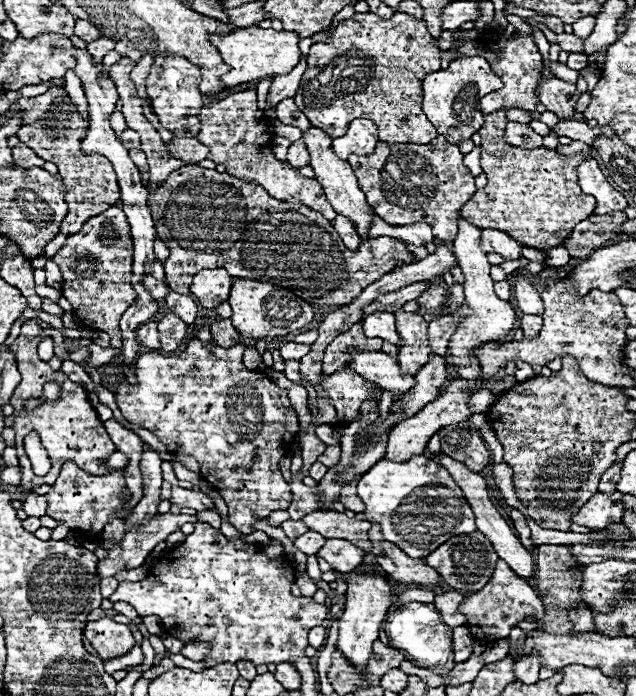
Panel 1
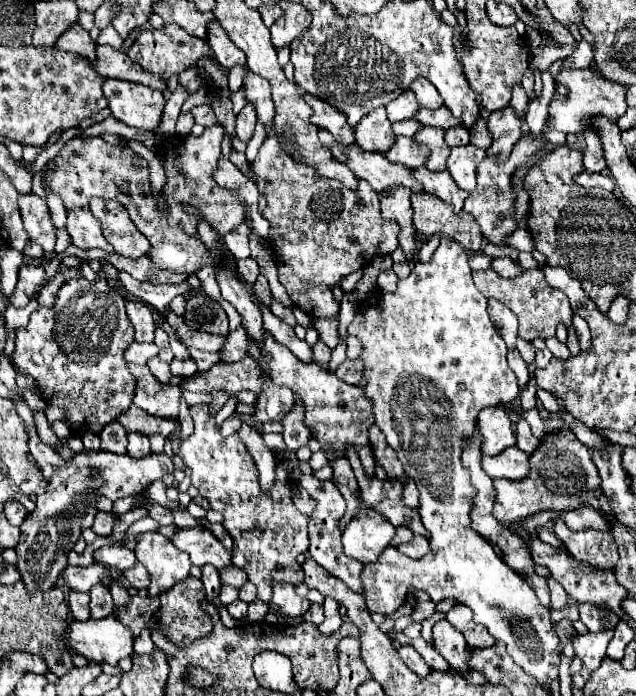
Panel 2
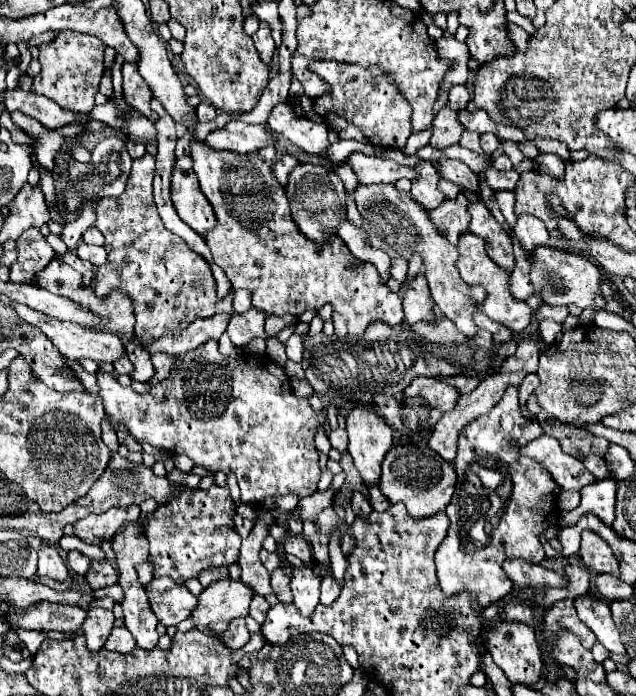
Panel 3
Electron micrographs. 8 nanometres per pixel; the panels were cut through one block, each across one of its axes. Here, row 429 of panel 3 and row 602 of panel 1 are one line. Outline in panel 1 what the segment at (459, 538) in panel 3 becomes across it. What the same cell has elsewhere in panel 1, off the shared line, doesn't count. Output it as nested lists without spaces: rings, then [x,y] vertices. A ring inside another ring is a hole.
[[[498,560],[496,572],[490,578],[490,584],[486,584],[482,592],[466,596],[466,600],[460,606],[460,612],[466,616],[466,624],[474,634],[474,638],[500,640],[500,638],[506,638],[510,630],[526,616],[534,616],[540,620],[544,616],[544,606],[542,606],[542,600],[536,596],[534,588],[526,580],[522,580],[522,576],[518,576],[504,560]]]

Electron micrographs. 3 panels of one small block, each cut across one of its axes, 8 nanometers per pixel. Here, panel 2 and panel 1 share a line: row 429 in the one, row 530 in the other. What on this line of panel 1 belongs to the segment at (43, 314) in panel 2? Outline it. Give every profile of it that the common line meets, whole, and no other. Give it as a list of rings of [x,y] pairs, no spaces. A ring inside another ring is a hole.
[[[66,462],[58,480],[52,484],[52,490],[46,494],[46,514],[52,516],[58,524],[66,524],[70,530],[98,542],[106,524],[110,524],[114,518],[124,520],[132,512],[132,508],[128,508],[132,496],[128,496],[126,492],[128,488],[124,480],[124,468],[114,470],[106,476],[92,476],[88,472],[82,472],[74,462]]]

